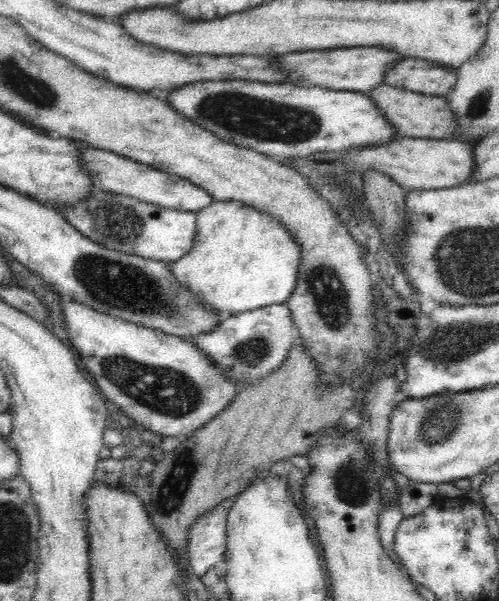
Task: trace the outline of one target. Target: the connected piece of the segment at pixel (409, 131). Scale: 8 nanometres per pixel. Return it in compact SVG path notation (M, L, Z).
M388 84L371 88L365 95L379 107L381 115L385 115L400 137L453 140L457 136L457 117L442 96L424 95Z

